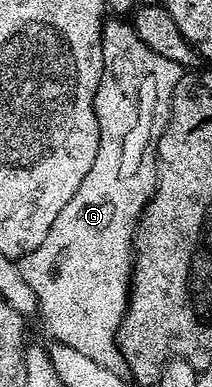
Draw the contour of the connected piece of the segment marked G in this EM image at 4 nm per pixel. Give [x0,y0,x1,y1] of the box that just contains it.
[18,24,181,369]

